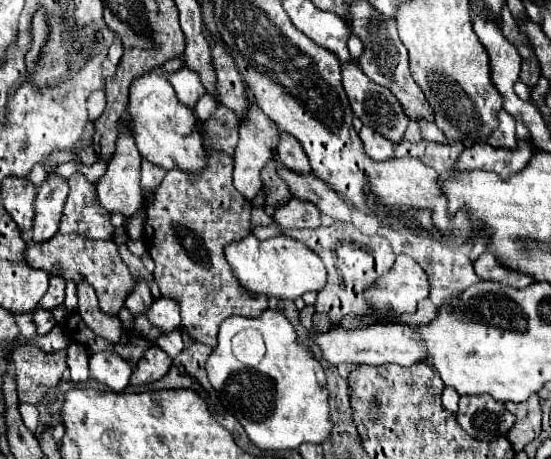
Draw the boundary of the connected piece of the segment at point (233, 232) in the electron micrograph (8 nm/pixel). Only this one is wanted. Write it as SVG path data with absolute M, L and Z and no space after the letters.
M212 152L200 176L170 170L156 194L152 194L144 228L144 246L156 264L154 280L162 294L180 302L182 322L178 328L194 342L210 348L216 346L218 326L228 316L258 316L268 308L266 296L250 294L236 282L224 258L226 244L240 242L250 234L252 206L232 186L232 166L234 162L228 154Z

